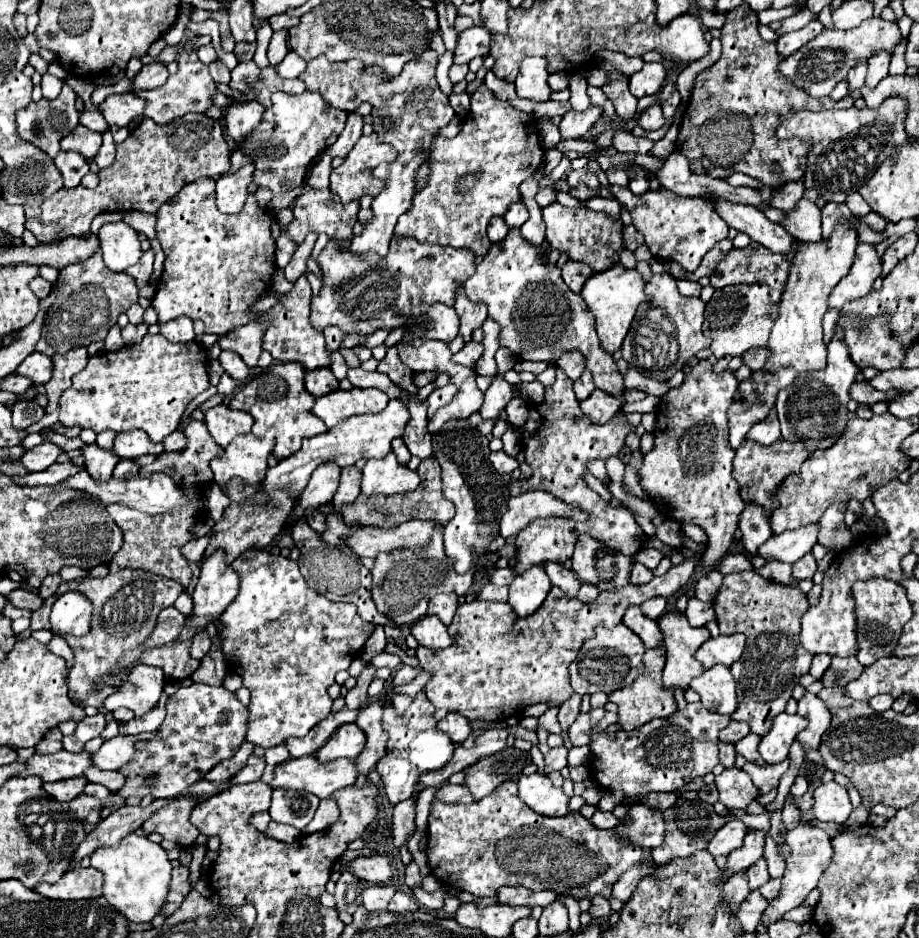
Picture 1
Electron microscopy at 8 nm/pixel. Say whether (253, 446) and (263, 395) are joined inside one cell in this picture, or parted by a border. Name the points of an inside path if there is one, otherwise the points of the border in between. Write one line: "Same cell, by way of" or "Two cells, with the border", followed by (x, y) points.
Two cells, with the border (251, 432), (254, 435), (256, 435), (256, 437), (263, 437), (264, 435), (267, 435), (268, 433), (272, 432)

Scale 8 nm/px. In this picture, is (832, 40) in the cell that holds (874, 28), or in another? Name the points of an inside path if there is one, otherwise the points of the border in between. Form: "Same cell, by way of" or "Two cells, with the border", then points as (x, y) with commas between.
Same cell, by way of (833, 41)

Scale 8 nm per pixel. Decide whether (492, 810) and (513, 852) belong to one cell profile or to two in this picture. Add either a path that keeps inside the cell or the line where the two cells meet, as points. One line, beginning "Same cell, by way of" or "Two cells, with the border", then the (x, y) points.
Same cell, by way of (506, 830)

